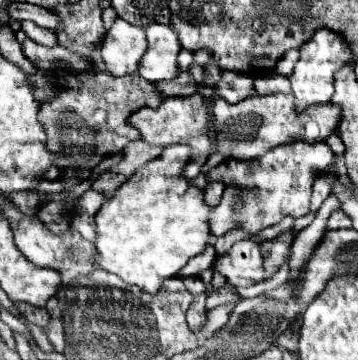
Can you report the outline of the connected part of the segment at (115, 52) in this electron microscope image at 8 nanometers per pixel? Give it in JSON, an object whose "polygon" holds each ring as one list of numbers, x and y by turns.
{"polygon":[[117,19,107,31,101,47,101,59,113,77,135,73,141,55,145,53,145,31,143,27,129,25]]}

